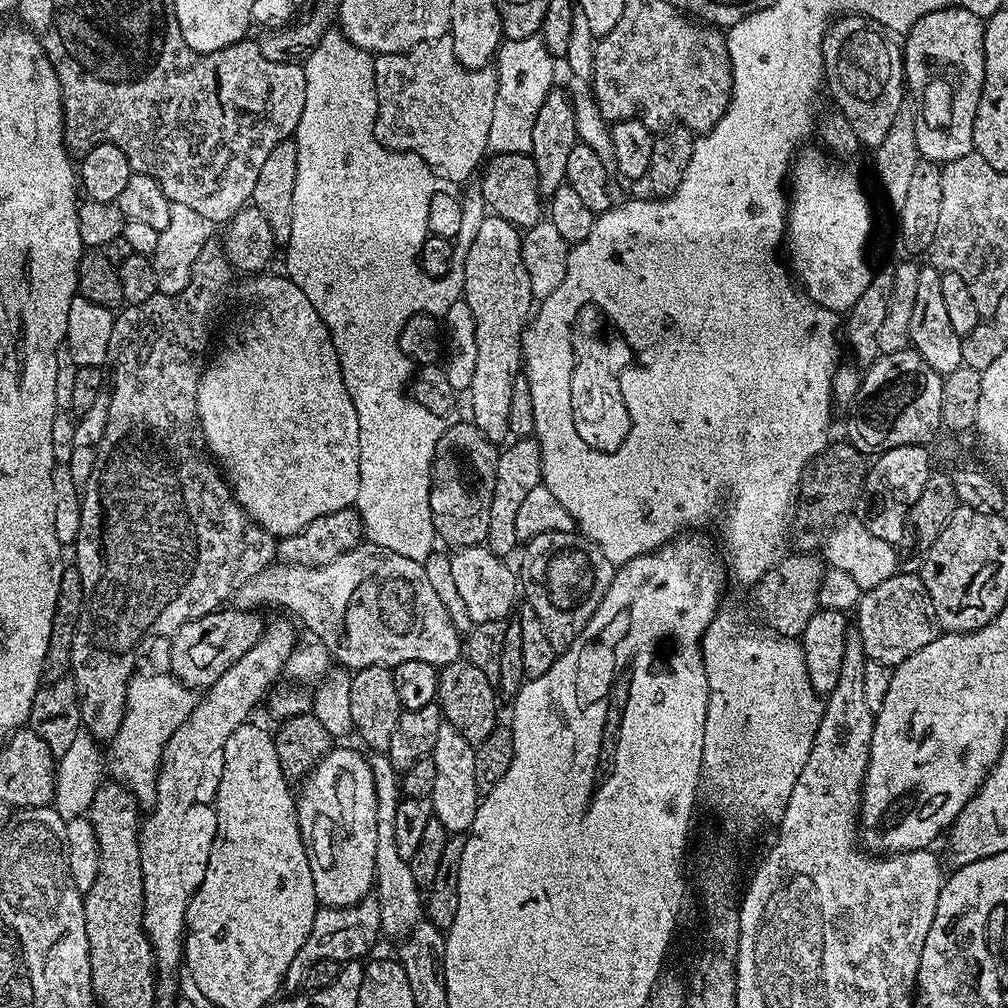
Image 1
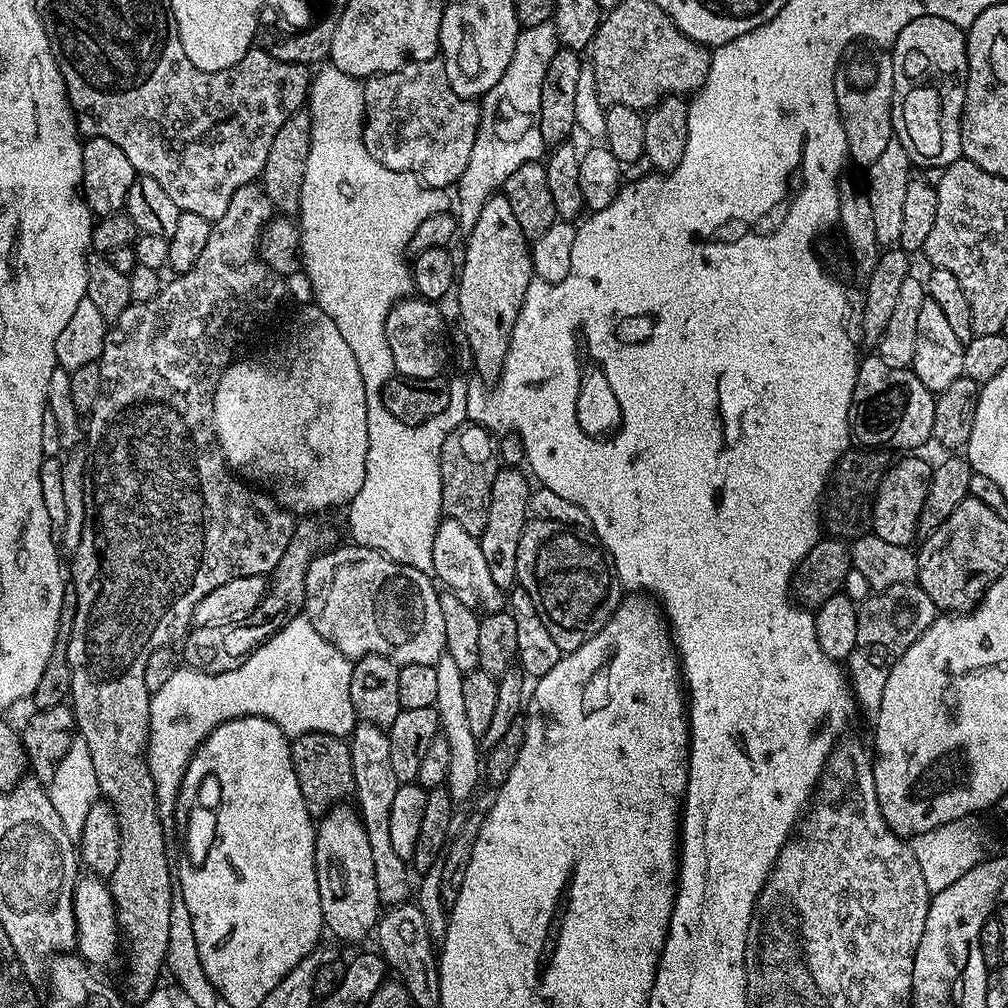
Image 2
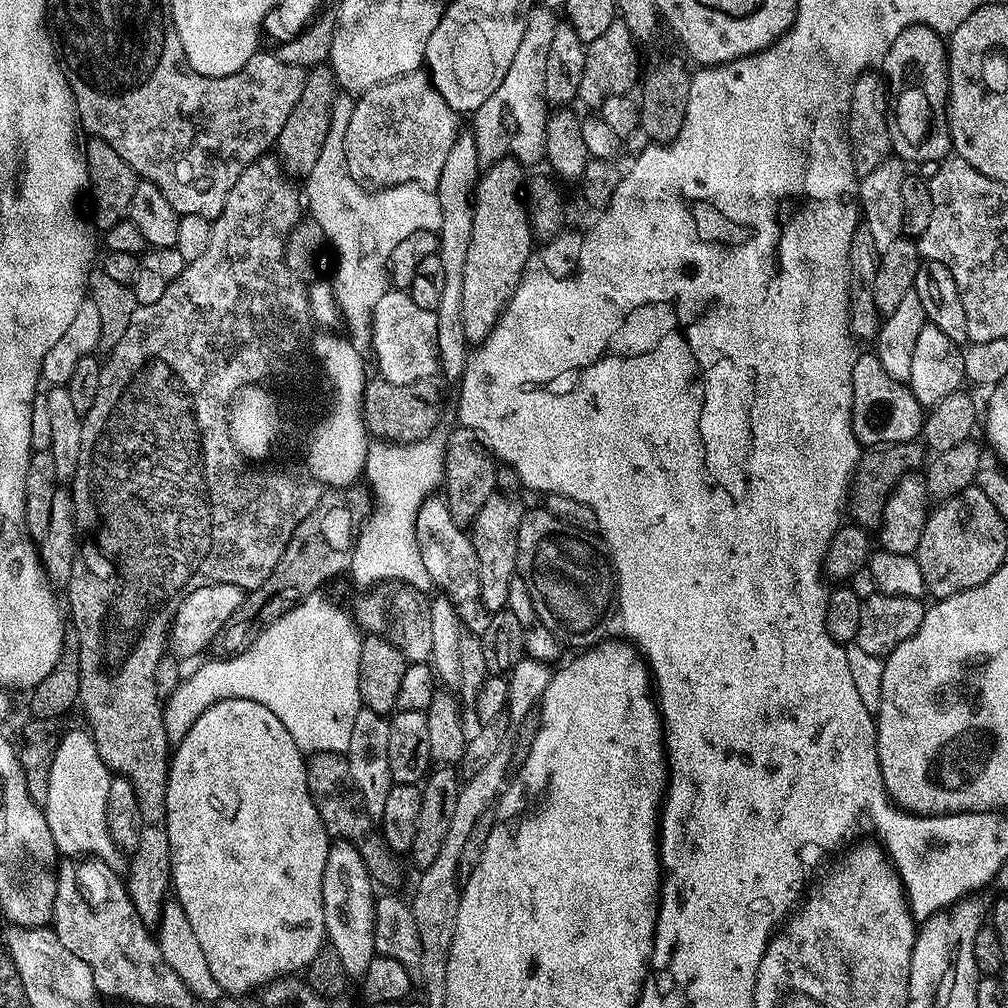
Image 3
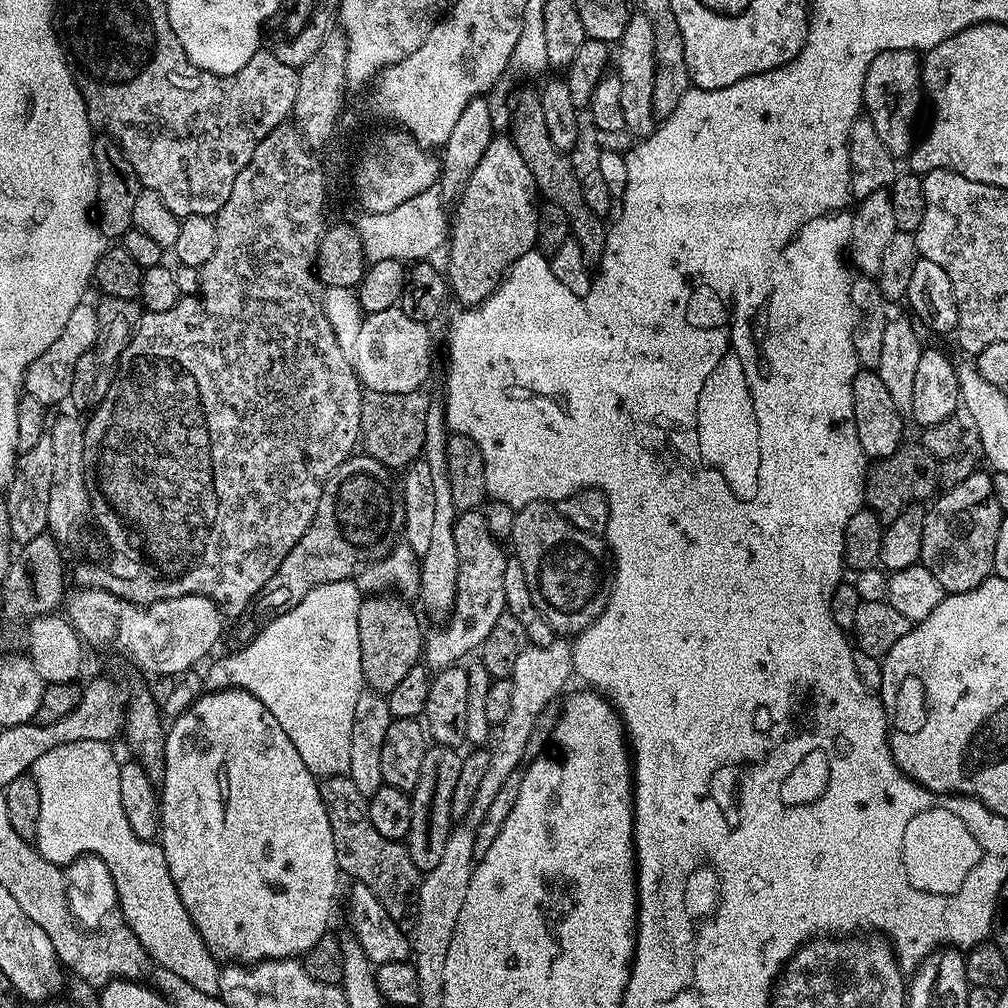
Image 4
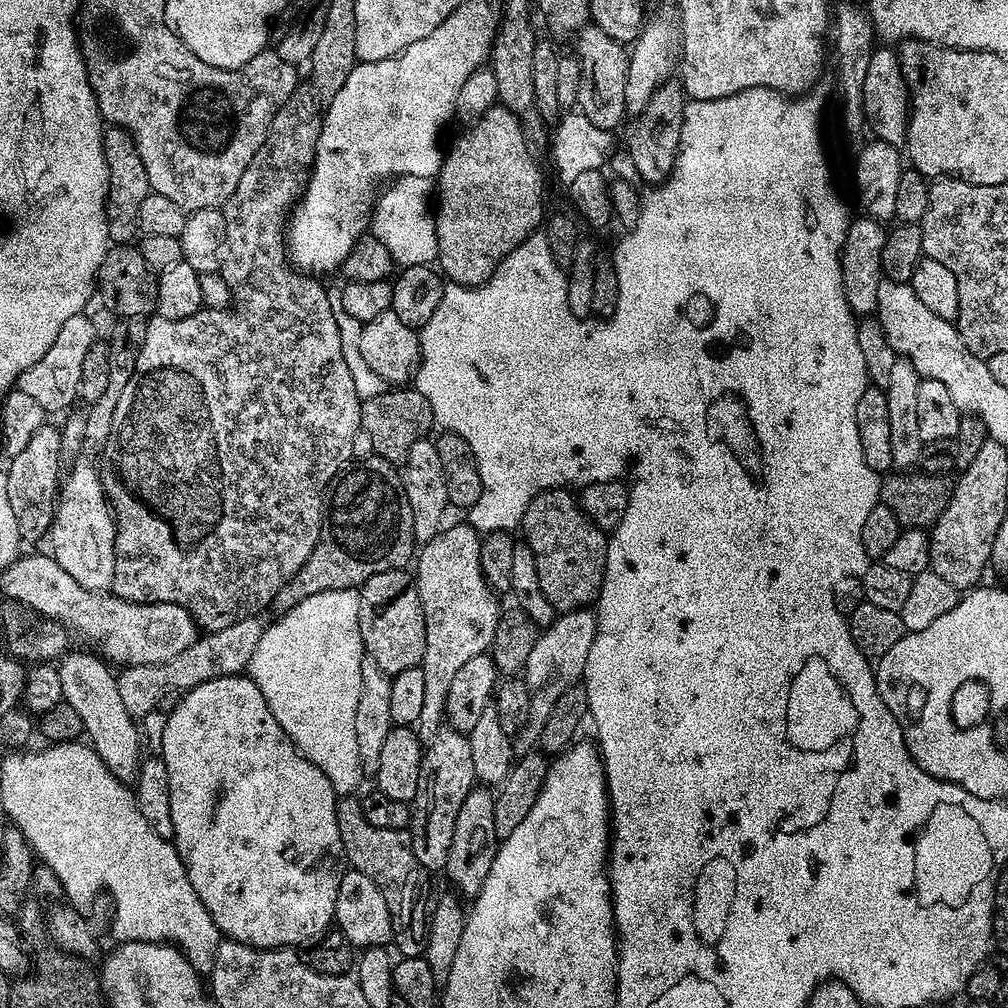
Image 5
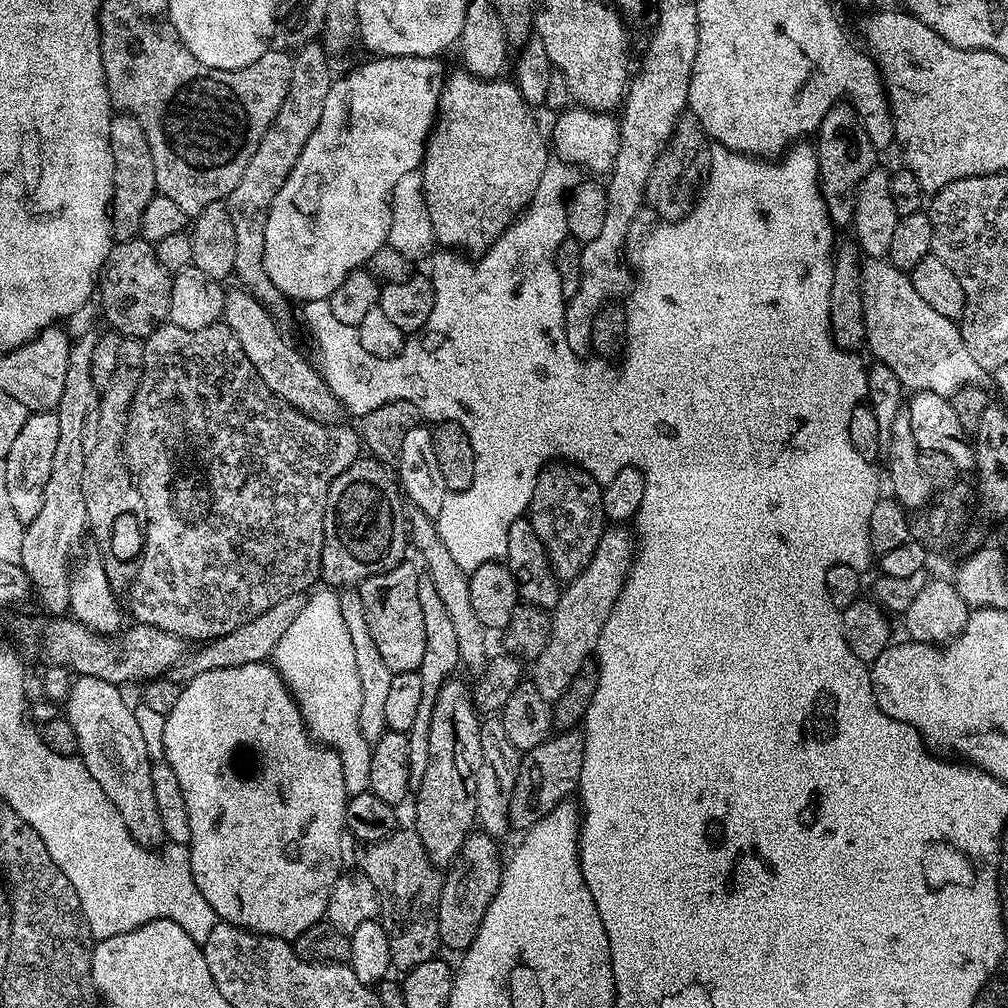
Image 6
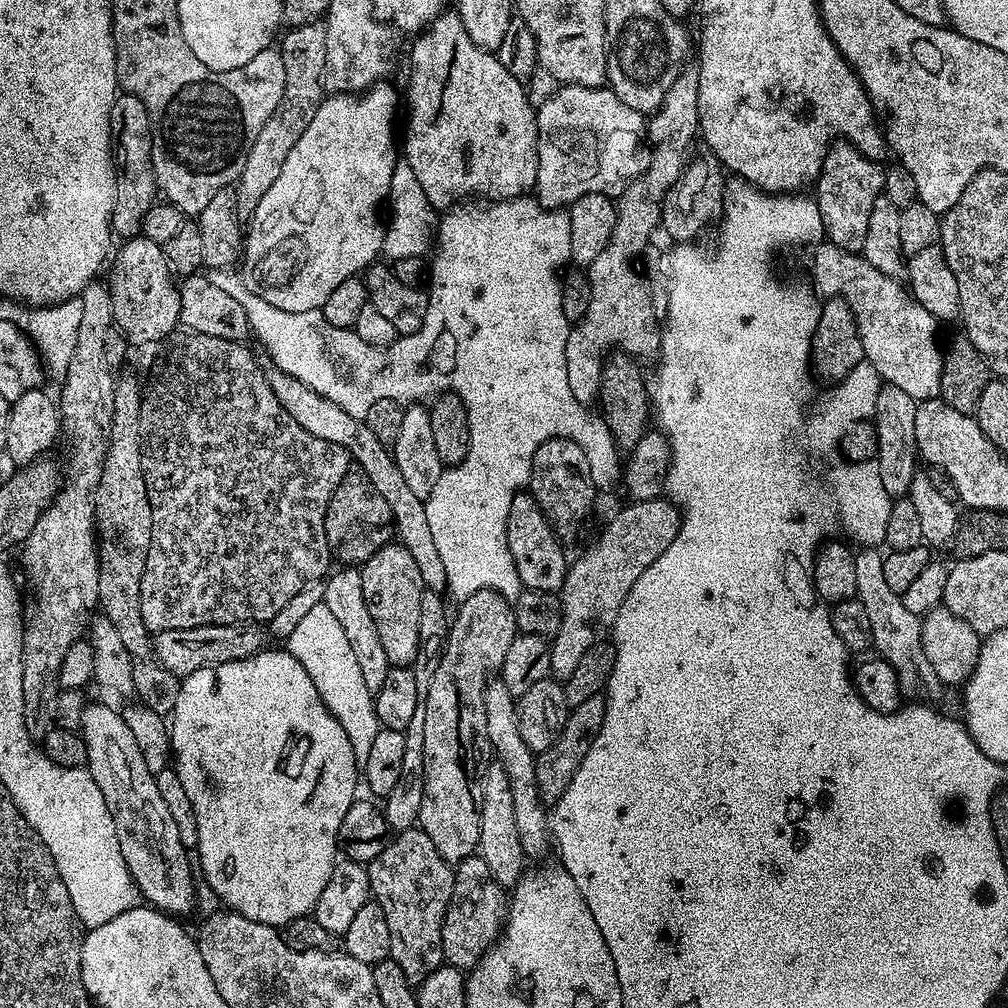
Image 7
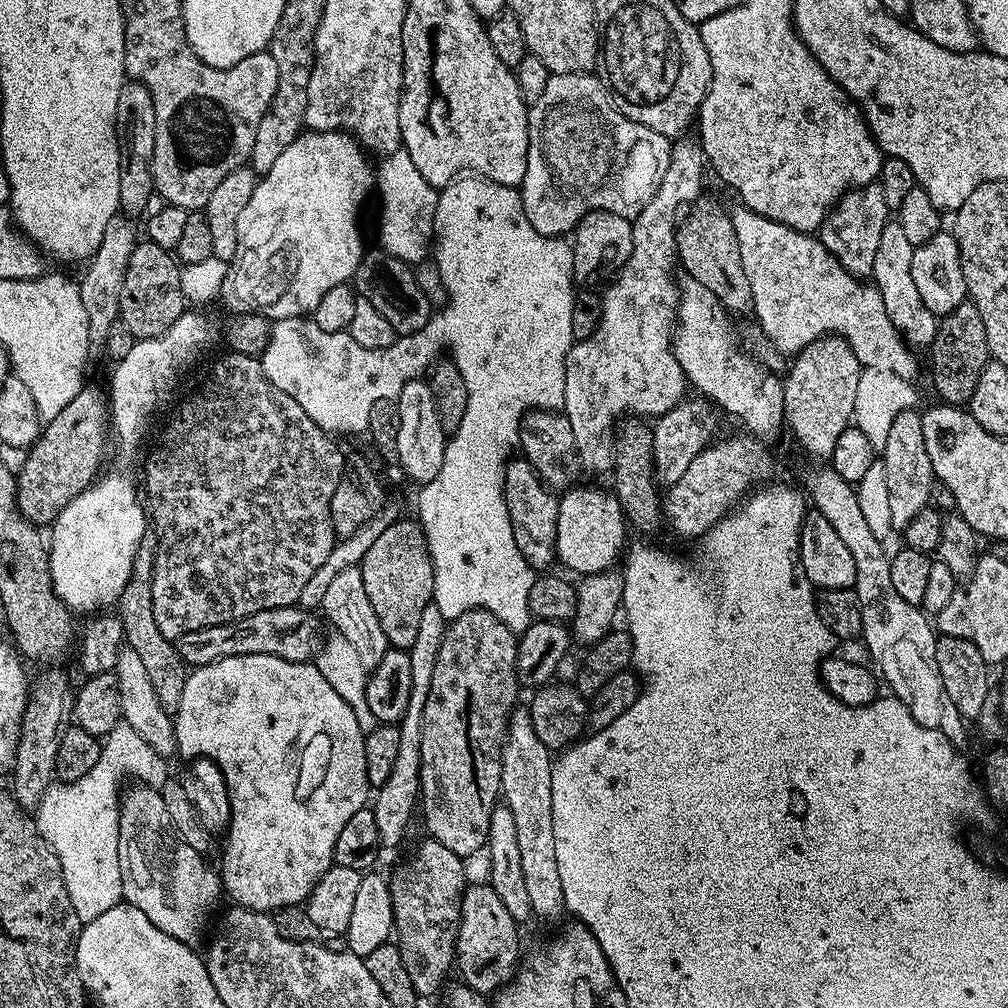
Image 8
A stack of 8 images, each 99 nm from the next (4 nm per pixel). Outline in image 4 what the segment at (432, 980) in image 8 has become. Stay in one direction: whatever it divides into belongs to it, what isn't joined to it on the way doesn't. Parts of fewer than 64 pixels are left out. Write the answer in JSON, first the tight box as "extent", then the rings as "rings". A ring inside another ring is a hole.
{"extent":[319,776,422,922],"rings":[[[326,776],[319,781],[322,802],[330,818],[330,834],[334,834],[334,850],[341,873],[357,884],[364,884],[386,906],[386,910],[398,922],[411,917],[416,903],[416,893],[420,891],[422,874],[410,859],[407,847],[399,840],[382,838],[374,830],[368,813],[368,797],[354,786],[352,779],[343,776]]]}

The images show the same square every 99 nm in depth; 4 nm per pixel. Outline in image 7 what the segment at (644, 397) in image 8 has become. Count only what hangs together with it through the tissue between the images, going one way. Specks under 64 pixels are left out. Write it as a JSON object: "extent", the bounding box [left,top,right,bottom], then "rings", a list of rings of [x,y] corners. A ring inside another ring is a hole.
{"extent":[566,70,700,405],"rings":[[[685,70],[670,86],[664,99],[664,105],[651,113],[646,124],[646,140],[650,145],[650,155],[646,160],[646,167],[635,180],[631,181],[620,193],[615,201],[616,221],[614,234],[610,234],[610,242],[606,242],[606,250],[594,258],[592,264],[587,265],[588,281],[590,282],[590,307],[582,319],[575,321],[567,329],[566,338],[566,378],[570,382],[570,390],[580,404],[591,405],[591,400],[597,399],[600,391],[600,375],[604,370],[606,357],[613,350],[628,353],[633,358],[640,356],[655,357],[660,350],[661,325],[656,325],[656,308],[652,305],[652,296],[648,293],[648,284],[640,277],[636,269],[636,259],[643,254],[644,248],[649,247],[649,240],[660,228],[660,203],[664,195],[677,187],[678,181],[685,175],[686,165],[689,163],[688,151],[692,143],[698,140],[700,131],[700,115],[698,114],[698,78],[699,71]]]}

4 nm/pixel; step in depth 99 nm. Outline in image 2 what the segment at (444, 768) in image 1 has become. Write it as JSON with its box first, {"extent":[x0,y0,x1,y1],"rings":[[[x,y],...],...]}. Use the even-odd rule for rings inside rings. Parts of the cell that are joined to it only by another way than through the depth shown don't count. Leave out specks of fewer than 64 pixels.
{"extent":[433,653,482,802],"rings":[[[448,653],[440,656],[435,663],[437,675],[437,697],[433,704],[439,716],[440,732],[449,743],[450,761],[447,770],[447,782],[445,787],[452,796],[453,801],[460,802],[471,796],[477,782],[482,776],[482,756],[478,737],[473,734],[467,720],[466,705],[463,701],[462,682],[465,675],[455,665],[454,658]]]}

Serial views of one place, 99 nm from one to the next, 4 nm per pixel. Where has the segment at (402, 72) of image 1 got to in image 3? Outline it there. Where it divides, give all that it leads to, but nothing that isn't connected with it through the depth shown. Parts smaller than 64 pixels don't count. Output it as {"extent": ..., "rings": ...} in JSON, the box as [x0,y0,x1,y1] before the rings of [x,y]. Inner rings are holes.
{"extent":[344,71,462,190],"rings":[[[427,71],[411,72],[382,82],[355,97],[350,123],[344,131],[344,157],[348,173],[359,183],[376,190],[392,188],[395,184],[416,184],[419,188],[435,190],[446,156],[462,132],[460,120],[461,113],[454,111],[442,94],[432,87]]]}

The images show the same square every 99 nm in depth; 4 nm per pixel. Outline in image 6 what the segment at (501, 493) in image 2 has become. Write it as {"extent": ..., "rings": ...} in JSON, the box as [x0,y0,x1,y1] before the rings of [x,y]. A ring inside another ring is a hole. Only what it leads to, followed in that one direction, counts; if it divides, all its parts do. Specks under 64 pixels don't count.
{"extent":[408,578,460,786],"rings":[[[428,578],[420,581],[420,601],[422,602],[422,618],[426,622],[426,654],[422,654],[420,677],[422,678],[422,702],[418,706],[418,715],[414,726],[408,731],[410,746],[410,785],[418,786],[422,782],[422,774],[426,774],[426,762],[430,750],[430,718],[434,714],[434,706],[442,686],[453,675],[452,672],[460,664],[457,635],[454,634],[450,614],[442,604],[438,591]]]}

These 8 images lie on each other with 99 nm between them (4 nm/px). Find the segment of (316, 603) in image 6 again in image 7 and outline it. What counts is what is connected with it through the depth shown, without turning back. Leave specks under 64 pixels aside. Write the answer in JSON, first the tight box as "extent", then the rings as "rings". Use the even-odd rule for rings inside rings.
{"extent":[286,603,381,766],"rings":[[[323,603],[314,606],[314,610],[302,617],[302,622],[294,626],[294,634],[286,638],[286,651],[302,666],[306,666],[306,674],[314,686],[318,686],[318,694],[324,705],[342,722],[342,728],[350,738],[350,746],[354,746],[354,758],[357,765],[363,766],[370,754],[370,745],[374,742],[374,734],[381,730],[376,717],[374,693],[362,679],[362,670],[358,667],[358,658],[354,658],[354,650],[350,650],[350,642],[346,638],[346,630],[342,630],[338,618],[330,614]]]}

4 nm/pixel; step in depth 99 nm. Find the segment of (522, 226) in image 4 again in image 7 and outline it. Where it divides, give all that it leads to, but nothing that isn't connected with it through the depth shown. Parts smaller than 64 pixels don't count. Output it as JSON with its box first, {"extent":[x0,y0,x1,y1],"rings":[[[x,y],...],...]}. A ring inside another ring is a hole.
{"extent":[402,10,538,210],"rings":[[[455,10],[441,12],[413,40],[408,96],[406,92],[408,133],[402,136],[402,156],[414,170],[426,198],[430,198],[430,206],[447,210],[469,198],[480,198],[476,196],[495,202],[531,193],[538,178],[538,126],[536,108],[528,100],[525,85],[514,78],[495,51],[478,46],[466,34],[466,26]]]}

